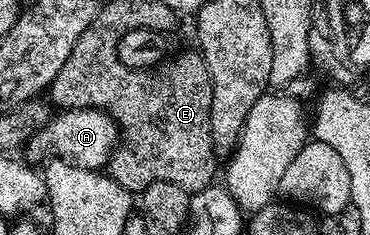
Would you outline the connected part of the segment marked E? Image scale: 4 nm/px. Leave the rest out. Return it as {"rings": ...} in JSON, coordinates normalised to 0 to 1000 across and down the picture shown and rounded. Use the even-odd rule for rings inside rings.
{"rings":[[[262,77],[249,89],[243,119],[232,119],[232,136],[222,136],[222,153],[211,170],[211,187],[200,187],[200,221],[189,221],[189,255],[178,255],[178,272],[168,272],[168,306],[157,306],[157,323],[143,340],[135,370],[135,434],[143,455],[162,468],[276,468],[284,485],[303,489],[314,515],[316,540],[330,557],[330,583],[316,600],[314,630],[303,647],[303,668],[292,677],[286,736],[295,757],[305,757],[319,787],[341,800],[351,817],[386,817],[397,791],[419,774],[457,774],[459,783],[481,783],[511,817],[551,809],[557,796],[576,787],[581,749],[589,740],[589,706],[584,723],[584,685],[589,660],[573,621],[573,566],[568,562],[568,460],[573,455],[573,328],[562,302],[562,281],[551,268],[549,230],[527,209],[508,213],[500,230],[486,230],[476,251],[462,251],[465,272],[441,277],[419,306],[395,298],[354,298],[341,289],[341,272],[330,272],[330,255],[319,255],[319,204],[303,213],[303,179],[319,179],[314,162],[303,162],[303,111],[281,111],[276,85]]]}

